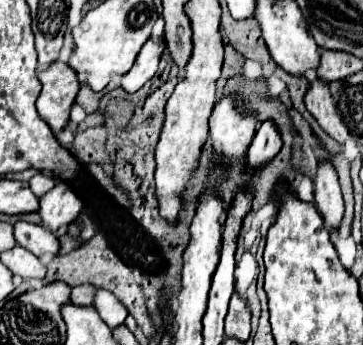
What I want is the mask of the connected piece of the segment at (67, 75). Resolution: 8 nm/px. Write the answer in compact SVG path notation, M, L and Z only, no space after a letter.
M54 61L50 67L38 71L38 79L42 83L42 93L36 101L38 115L58 133L68 123L70 107L80 89L76 71L68 63Z

